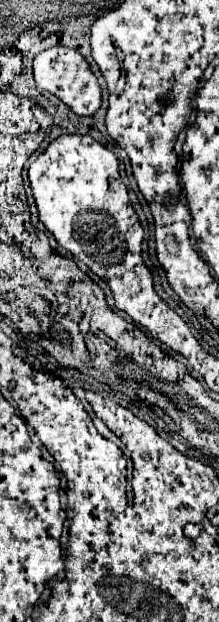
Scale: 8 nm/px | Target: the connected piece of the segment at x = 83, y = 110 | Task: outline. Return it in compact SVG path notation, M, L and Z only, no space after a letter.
M57 45L57 47L51 47L51 49L35 55L33 73L35 73L35 85L39 89L45 89L45 91L53 93L55 97L59 97L77 115L81 115L81 117L93 115L99 109L101 85L99 85L95 73L91 71L89 63L75 49L67 49L63 45Z

